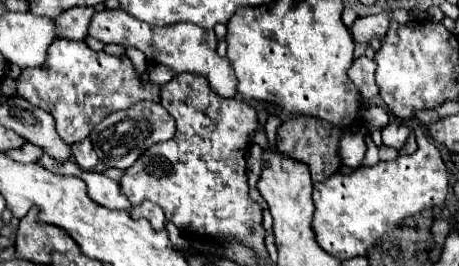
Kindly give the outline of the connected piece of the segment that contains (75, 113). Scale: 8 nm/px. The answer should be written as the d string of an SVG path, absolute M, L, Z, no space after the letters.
M55 39L45 65L25 69L19 75L17 93L53 115L57 133L67 145L83 141L89 131L113 111L127 109L141 99L159 101L159 87L151 83L141 85L141 79L125 55L113 57L105 51L89 49L85 41L71 39Z

